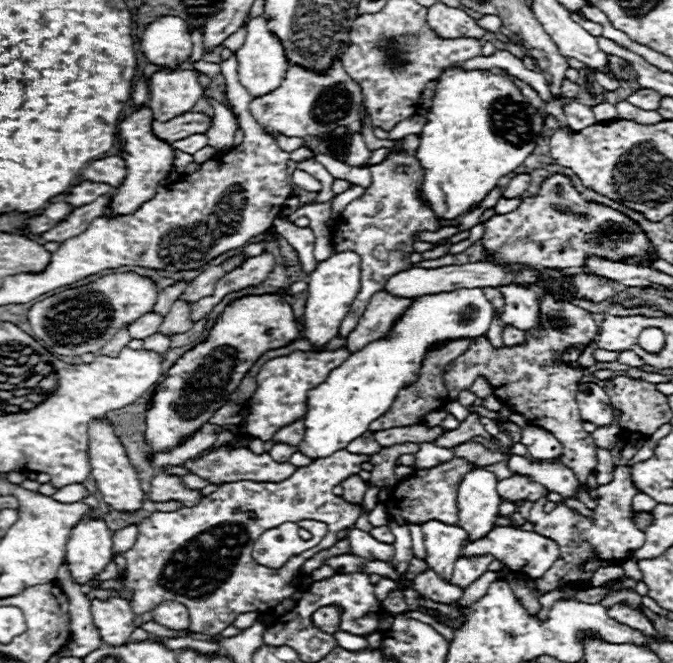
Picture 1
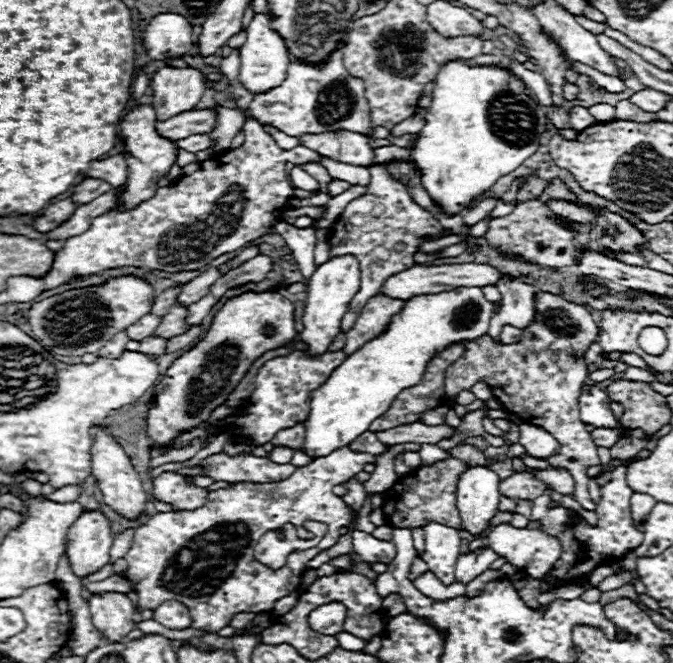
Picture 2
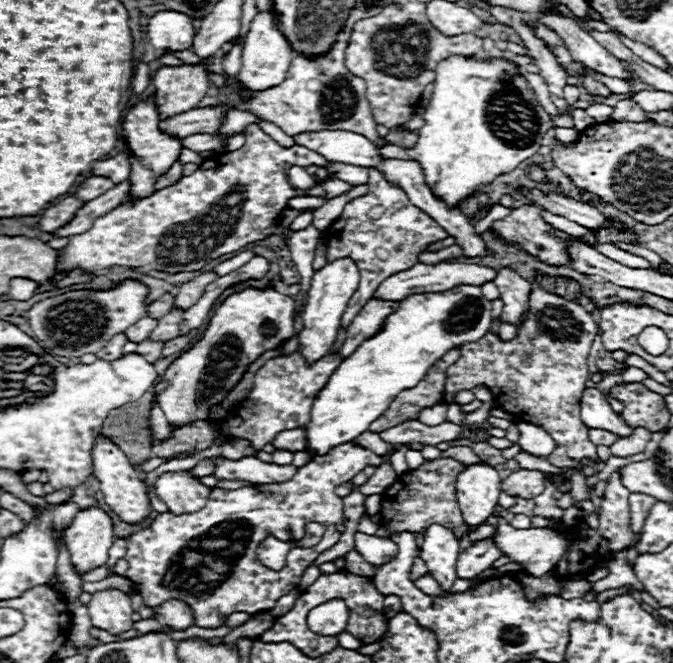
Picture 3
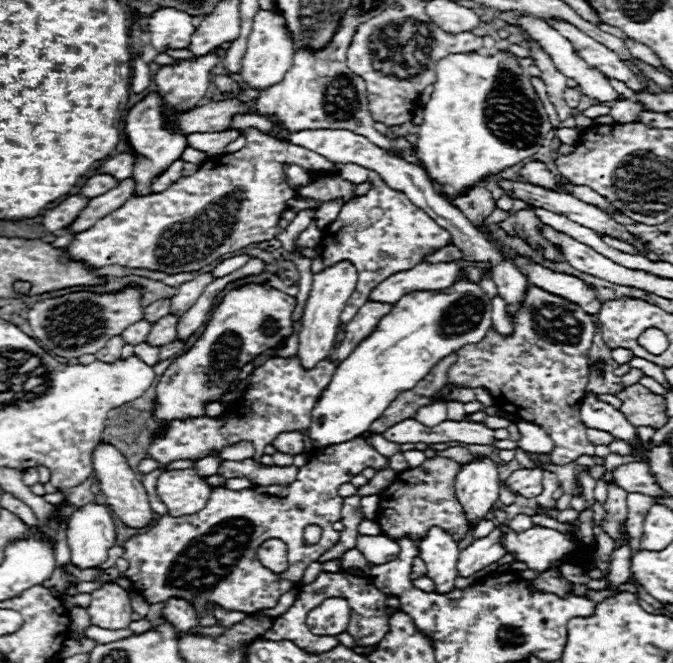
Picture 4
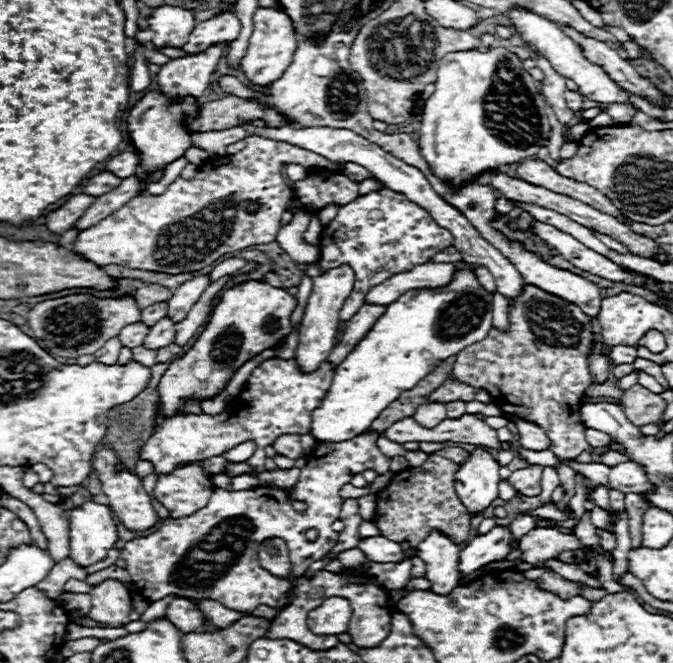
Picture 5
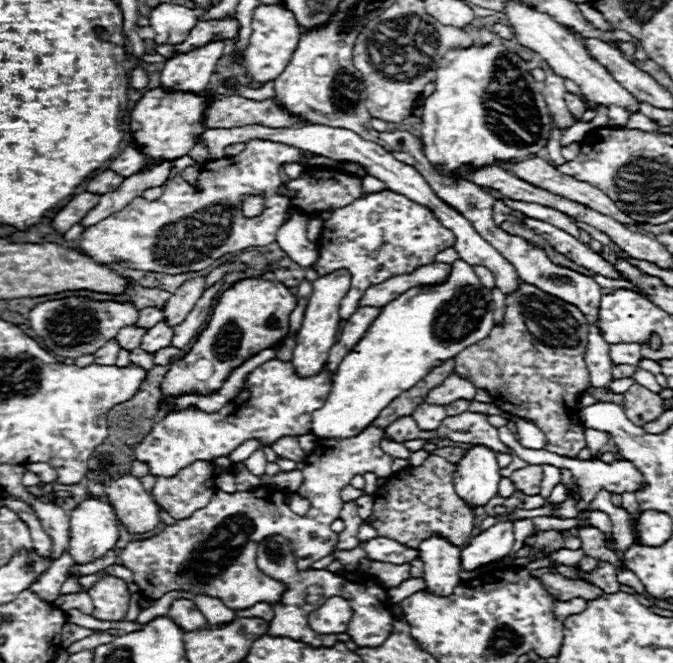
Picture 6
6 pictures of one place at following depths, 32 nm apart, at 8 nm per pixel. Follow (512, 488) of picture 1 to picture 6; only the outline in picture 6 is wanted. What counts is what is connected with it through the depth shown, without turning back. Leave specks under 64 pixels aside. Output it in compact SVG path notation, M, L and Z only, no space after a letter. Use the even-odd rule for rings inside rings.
M526 466L526 468L520 468L516 472L512 472L510 480L514 482L514 486L528 494L528 496L534 496L534 494L540 494L540 482L542 482L542 466Z

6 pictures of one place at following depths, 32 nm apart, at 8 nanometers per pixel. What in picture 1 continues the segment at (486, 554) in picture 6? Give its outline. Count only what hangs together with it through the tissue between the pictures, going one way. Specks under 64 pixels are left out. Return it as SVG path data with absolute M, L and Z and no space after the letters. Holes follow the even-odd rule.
M460 556L458 562L454 564L454 574L448 584L454 584L454 586L460 586L462 590L466 590L474 580L478 580L486 572L486 568L492 560L494 560L492 556L482 556L482 558L472 558L472 560Z

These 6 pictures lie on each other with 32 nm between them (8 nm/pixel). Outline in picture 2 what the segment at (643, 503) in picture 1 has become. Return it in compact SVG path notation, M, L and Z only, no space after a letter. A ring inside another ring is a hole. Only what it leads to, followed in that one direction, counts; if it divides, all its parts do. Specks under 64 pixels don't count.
M634 494L632 496L632 518L634 518L634 524L638 526L640 524L640 520L644 518L644 516L648 516L650 514L650 510L654 508L654 504L656 504L656 500L654 498L650 498L650 496L646 496L646 494Z

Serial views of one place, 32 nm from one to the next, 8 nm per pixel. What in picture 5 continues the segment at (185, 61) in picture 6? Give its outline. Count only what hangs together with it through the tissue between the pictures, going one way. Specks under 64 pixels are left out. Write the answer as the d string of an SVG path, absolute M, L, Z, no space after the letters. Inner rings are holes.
M222 44L208 48L202 54L190 54L186 58L174 58L164 64L156 76L160 92L170 100L194 96L200 98L210 84L210 76L222 58Z

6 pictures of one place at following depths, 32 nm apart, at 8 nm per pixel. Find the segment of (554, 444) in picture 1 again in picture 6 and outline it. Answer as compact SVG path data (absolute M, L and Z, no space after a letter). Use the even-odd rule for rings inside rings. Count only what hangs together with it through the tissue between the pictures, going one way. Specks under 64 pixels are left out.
M516 418L514 422L516 422L516 428L518 428L518 442L524 448L542 450L546 446L546 436L534 422L524 420L524 418Z

